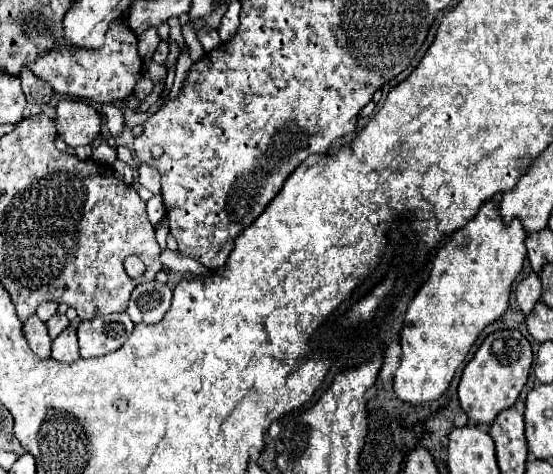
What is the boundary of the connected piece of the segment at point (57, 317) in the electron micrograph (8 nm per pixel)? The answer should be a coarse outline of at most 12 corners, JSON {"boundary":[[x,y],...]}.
{"boundary":[[55,313],[47,321],[49,337],[55,339],[69,327],[67,315]]}

